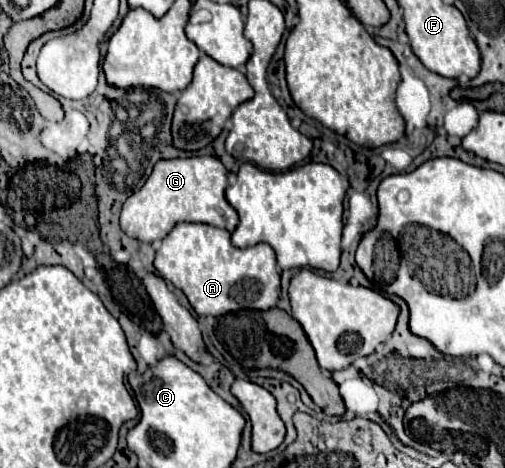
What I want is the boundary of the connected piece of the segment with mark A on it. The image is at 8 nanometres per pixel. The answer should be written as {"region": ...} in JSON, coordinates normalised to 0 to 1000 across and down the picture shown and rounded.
{"region":[[[356,474],[321,513],[317,534],[305,551],[305,573],[313,585],[356,615],[392,675],[440,675],[459,662],[531,662],[543,658],[554,632],[554,581],[547,564],[543,534],[531,521],[507,521],[495,530],[467,530],[455,517],[455,496],[416,483],[416,479],[372,479]]]}

